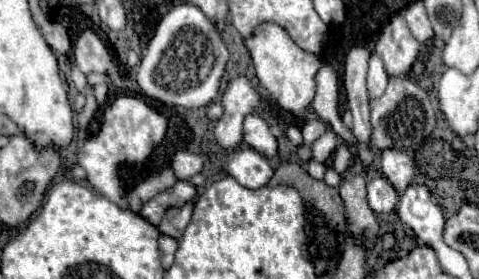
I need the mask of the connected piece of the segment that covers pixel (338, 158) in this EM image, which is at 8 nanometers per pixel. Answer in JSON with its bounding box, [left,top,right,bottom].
[333,143,353,175]

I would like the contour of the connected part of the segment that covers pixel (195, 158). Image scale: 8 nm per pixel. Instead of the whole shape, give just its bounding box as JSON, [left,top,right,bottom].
[171,151,203,179]

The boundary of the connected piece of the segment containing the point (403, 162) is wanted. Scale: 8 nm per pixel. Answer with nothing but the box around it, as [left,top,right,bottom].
[381,149,415,193]

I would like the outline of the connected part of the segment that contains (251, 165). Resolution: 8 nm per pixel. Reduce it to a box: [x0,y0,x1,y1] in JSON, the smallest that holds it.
[223,147,273,189]

